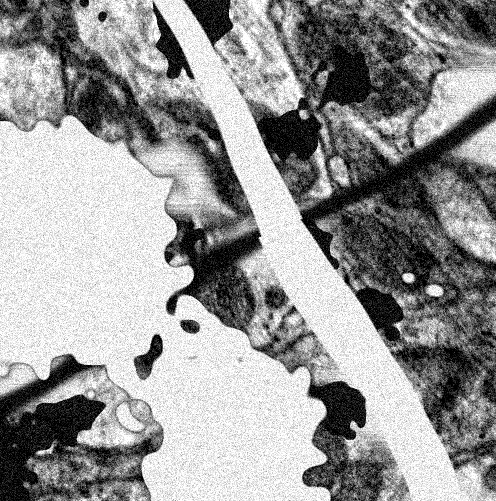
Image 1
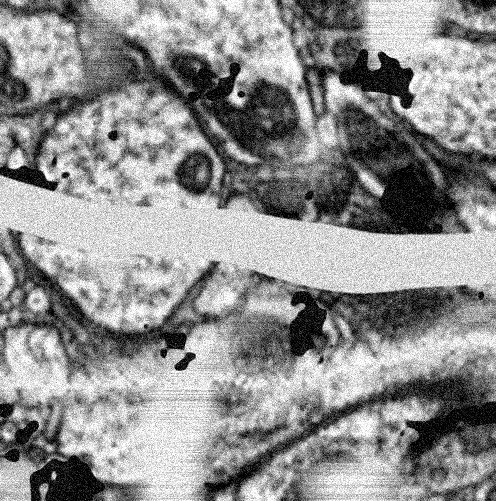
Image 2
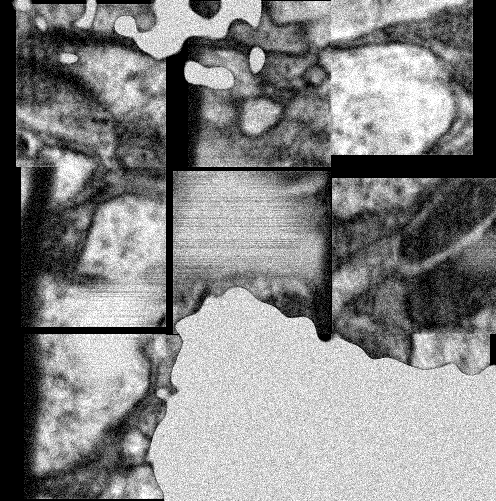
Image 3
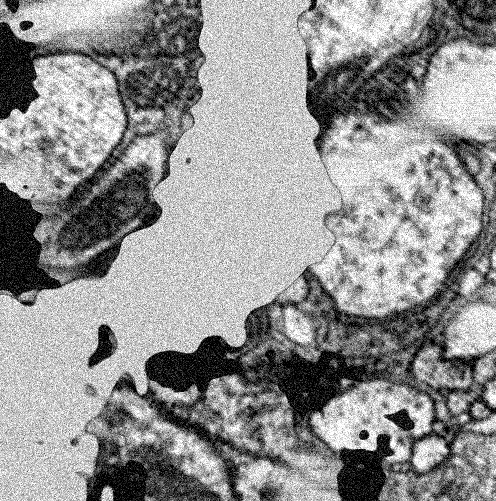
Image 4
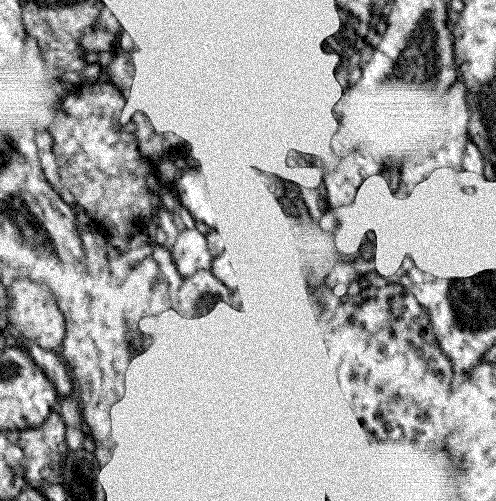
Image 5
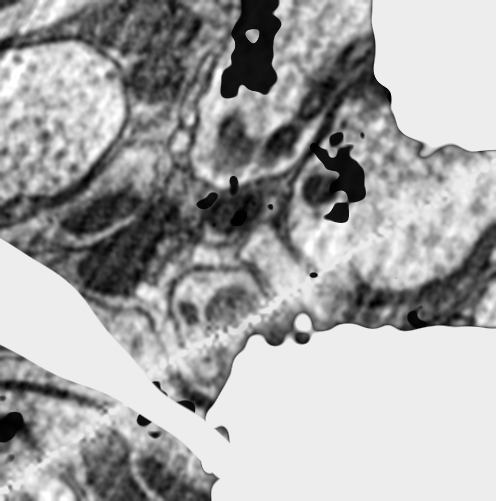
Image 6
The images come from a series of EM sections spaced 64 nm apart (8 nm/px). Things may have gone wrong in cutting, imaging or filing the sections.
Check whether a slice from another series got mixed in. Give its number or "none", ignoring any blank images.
5

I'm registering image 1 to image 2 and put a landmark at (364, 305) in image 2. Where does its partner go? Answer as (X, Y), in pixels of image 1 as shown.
(367, 253)

